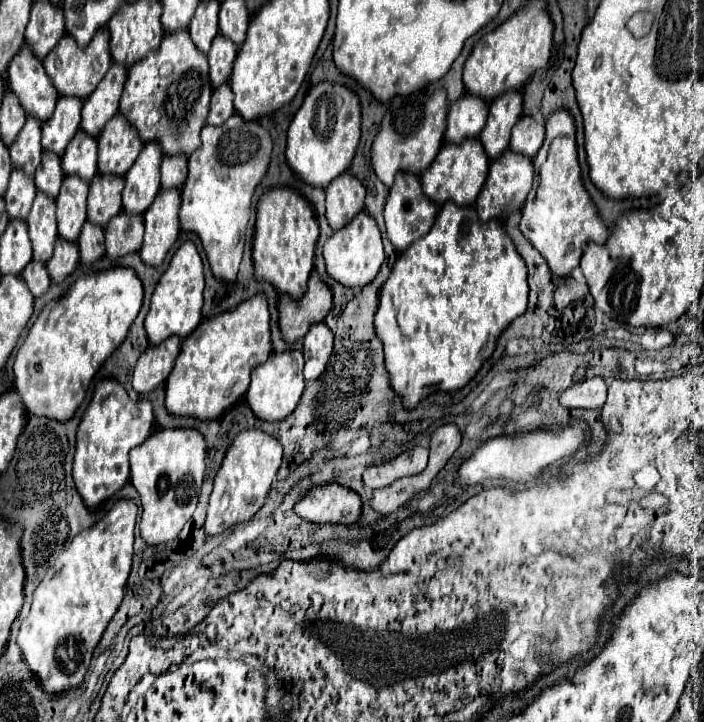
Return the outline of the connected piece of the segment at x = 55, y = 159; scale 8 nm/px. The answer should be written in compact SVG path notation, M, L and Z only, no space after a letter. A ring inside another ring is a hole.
M45 152L41 164L35 172L37 190L47 194L49 198L55 198L59 194L61 182L63 182L63 170L61 170L61 164L59 164L59 156Z

